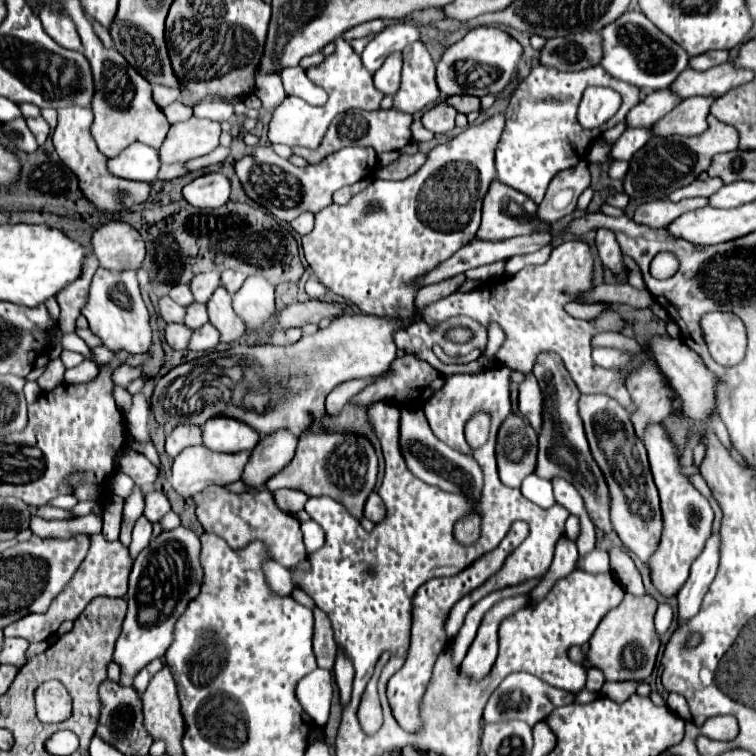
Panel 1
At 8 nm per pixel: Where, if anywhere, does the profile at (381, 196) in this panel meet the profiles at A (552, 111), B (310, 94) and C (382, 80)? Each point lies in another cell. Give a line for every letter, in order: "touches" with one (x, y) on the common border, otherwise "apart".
A: touches (497, 144)
B: apart
C: apart

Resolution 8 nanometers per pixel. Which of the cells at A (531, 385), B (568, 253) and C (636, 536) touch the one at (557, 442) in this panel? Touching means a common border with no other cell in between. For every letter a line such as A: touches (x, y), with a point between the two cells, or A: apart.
A: touches (542, 400)
B: touches (563, 365)
C: touches (595, 461)

